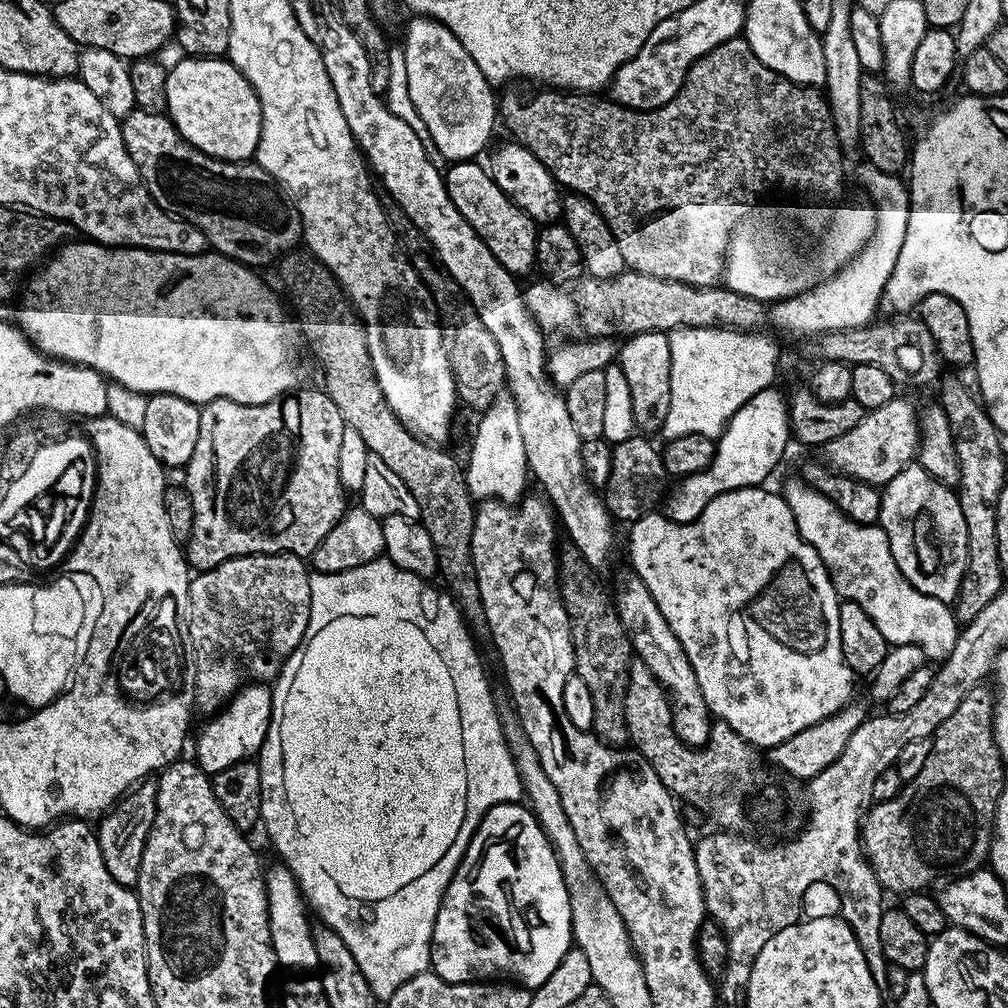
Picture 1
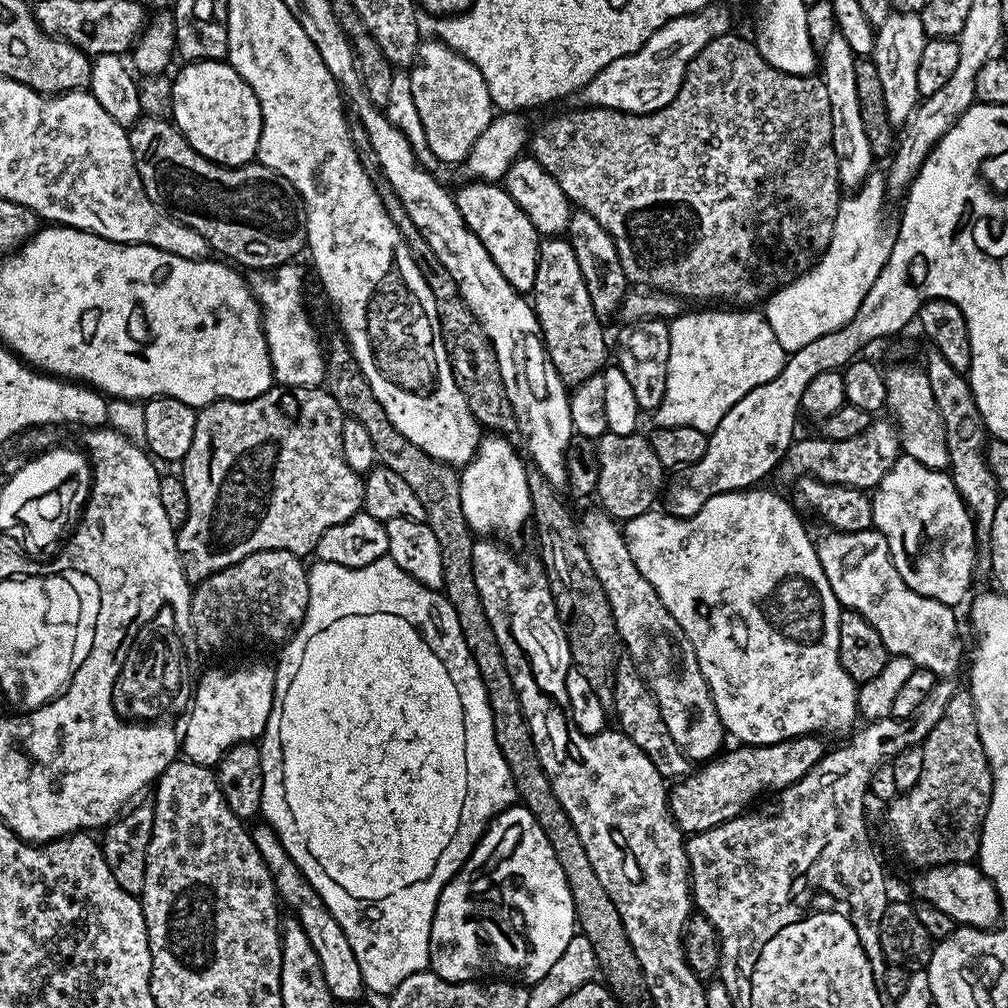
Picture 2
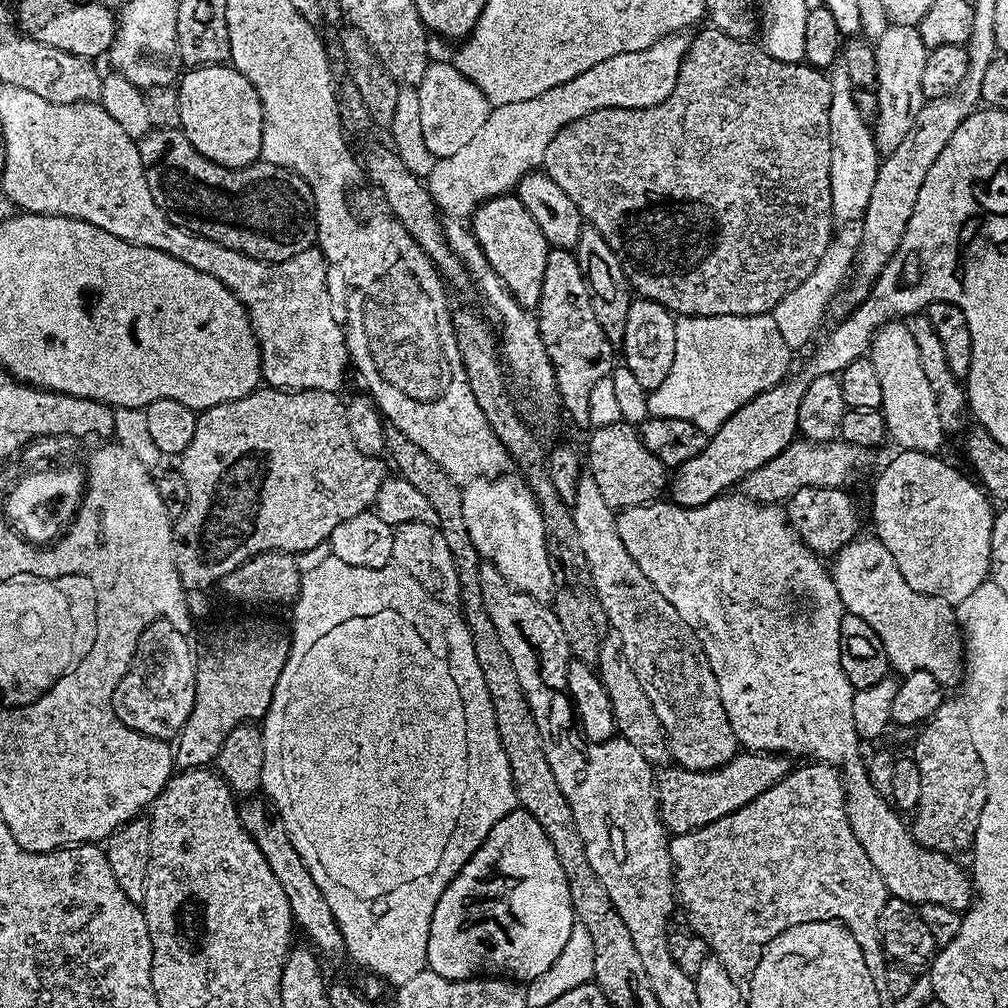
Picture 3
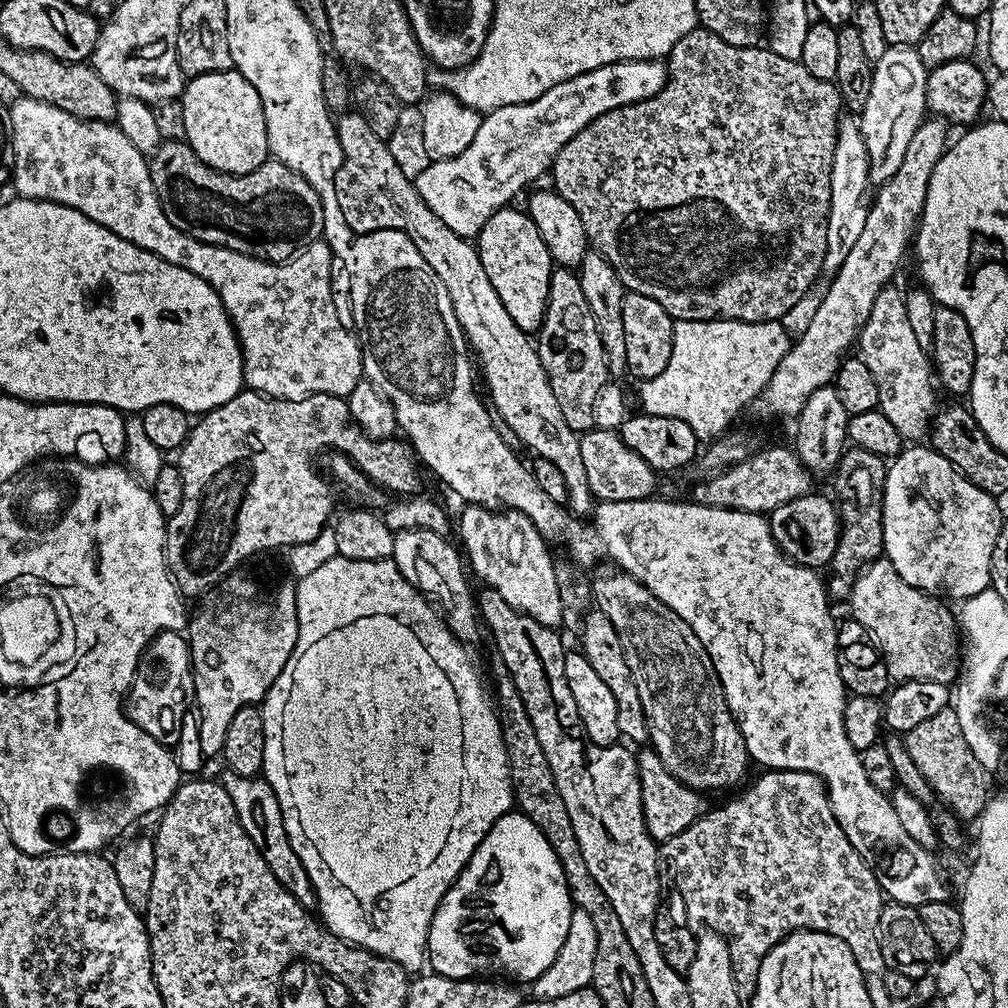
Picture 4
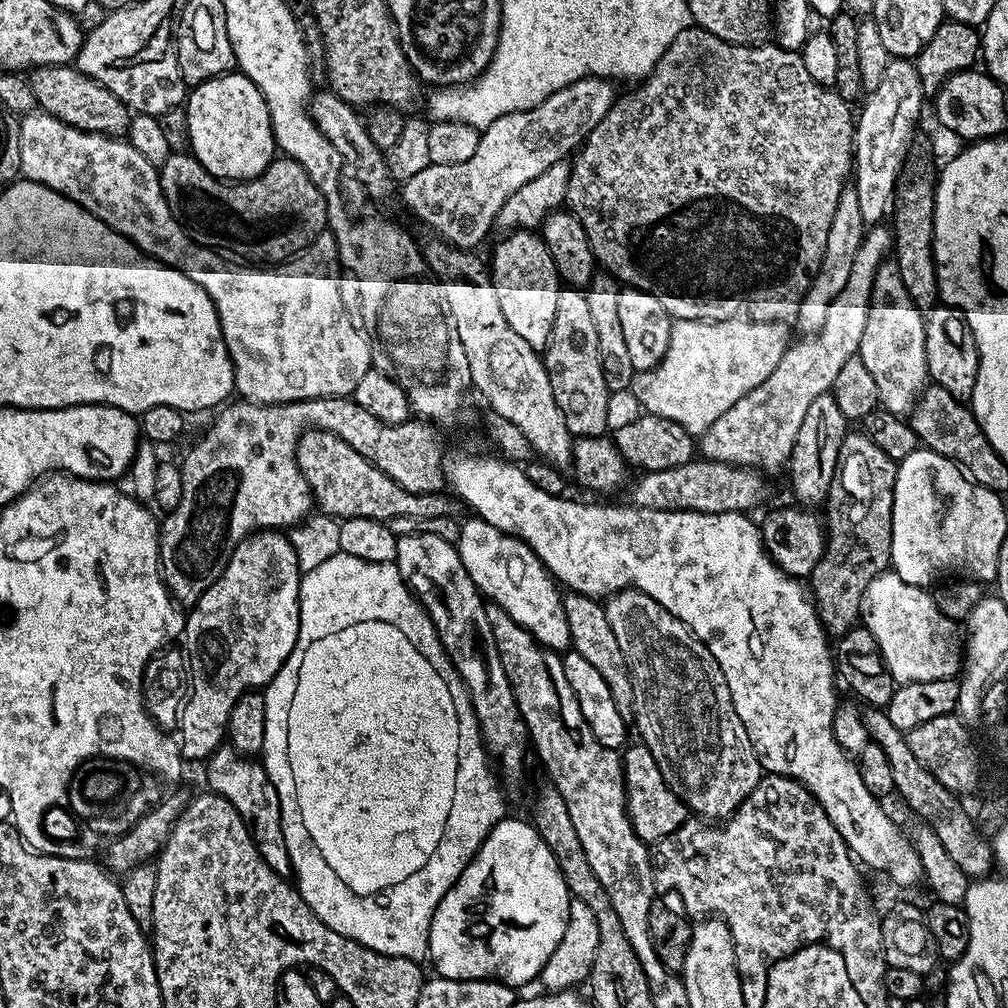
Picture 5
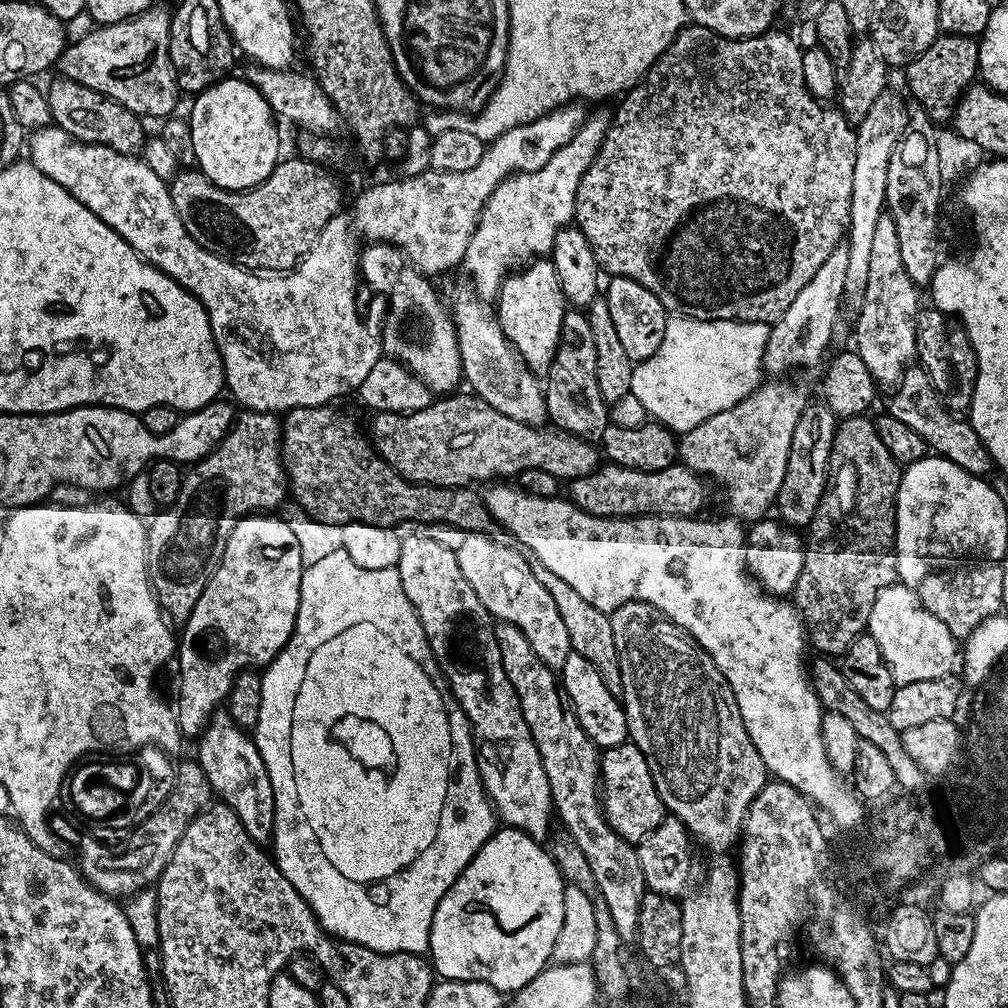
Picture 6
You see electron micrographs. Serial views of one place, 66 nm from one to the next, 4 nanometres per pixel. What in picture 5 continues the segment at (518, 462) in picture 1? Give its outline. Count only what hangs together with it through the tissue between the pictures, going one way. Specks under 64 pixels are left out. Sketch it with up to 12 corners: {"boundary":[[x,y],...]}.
{"boundary":[[471,518],[460,557],[485,601],[544,648],[572,639],[551,572],[519,536]]}

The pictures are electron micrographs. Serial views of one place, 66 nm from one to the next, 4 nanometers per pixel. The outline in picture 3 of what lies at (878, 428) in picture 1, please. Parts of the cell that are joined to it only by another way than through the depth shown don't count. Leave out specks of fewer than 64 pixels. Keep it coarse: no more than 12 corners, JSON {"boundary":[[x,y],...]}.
{"boundary":[[839,438],[792,441],[746,474],[743,499],[780,506],[810,486],[844,488],[867,462]]}

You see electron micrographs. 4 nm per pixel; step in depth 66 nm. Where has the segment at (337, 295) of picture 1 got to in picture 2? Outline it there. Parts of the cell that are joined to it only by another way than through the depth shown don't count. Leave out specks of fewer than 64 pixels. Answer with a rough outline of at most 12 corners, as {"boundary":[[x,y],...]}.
{"boundary":[[347,340],[326,387],[414,490],[494,738],[617,997],[645,991],[622,918],[540,765],[474,582],[460,472],[386,418]]}

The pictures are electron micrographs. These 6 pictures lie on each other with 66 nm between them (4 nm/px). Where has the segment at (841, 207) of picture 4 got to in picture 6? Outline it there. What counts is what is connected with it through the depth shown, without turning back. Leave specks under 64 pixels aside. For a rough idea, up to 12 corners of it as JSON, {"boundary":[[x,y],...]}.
{"boundary":[[847,243],[771,325],[764,372],[808,368],[846,300]]}

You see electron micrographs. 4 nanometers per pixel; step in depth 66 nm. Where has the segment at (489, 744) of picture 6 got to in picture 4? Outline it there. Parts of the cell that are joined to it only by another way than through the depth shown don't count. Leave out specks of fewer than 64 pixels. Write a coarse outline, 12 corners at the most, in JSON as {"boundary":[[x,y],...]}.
{"boundary":[[398,532],[390,558],[472,646],[480,609],[457,545]]}

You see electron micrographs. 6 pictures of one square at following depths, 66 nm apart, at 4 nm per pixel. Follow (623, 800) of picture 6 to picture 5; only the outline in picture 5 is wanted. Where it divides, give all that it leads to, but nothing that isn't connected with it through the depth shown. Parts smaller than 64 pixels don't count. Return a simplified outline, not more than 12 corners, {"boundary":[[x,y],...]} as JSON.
{"boundary":[[645,744],[622,752],[628,817],[655,846],[690,818]]}

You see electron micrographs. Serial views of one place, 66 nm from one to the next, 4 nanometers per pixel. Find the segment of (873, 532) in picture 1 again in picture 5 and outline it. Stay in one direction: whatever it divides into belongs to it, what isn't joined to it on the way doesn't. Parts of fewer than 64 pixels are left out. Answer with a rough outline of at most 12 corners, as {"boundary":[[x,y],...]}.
{"boundary":[[891,570],[862,624],[897,685],[961,671],[957,621]]}

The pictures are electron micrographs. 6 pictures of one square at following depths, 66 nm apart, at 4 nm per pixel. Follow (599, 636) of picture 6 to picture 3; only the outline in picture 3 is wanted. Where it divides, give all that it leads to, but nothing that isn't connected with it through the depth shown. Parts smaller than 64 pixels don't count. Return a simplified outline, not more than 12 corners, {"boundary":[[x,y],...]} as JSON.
{"boundary":[[605,632],[595,662],[619,739],[653,766],[668,740],[623,653]]}

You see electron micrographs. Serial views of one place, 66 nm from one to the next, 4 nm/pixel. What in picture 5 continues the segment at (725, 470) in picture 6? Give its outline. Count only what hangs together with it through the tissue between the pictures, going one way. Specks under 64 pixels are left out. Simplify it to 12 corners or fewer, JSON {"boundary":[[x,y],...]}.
{"boundary":[[891,227],[867,229],[826,322],[699,433],[703,459],[781,471],[860,351]]}

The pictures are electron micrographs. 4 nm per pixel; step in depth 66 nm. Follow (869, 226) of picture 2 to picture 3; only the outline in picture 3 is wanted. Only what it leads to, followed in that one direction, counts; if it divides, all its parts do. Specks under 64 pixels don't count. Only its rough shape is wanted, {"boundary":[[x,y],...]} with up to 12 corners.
{"boundary":[[860,225],[826,253],[771,315],[790,350],[804,347],[855,263]]}

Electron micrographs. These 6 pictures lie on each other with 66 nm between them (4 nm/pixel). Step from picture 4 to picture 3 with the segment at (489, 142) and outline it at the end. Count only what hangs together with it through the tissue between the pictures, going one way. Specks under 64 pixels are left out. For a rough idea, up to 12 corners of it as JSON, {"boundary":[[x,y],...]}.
{"boundary":[[664,36],[538,98],[495,105],[426,187],[471,217],[594,110],[653,108],[689,43]]}

